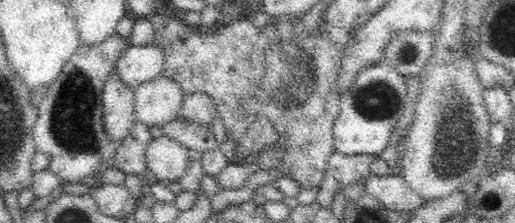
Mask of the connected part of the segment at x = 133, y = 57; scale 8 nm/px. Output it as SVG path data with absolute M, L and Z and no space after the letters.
M155 43L143 47L131 46L116 62L119 78L129 88L135 89L138 85L163 76L167 63L165 54Z

